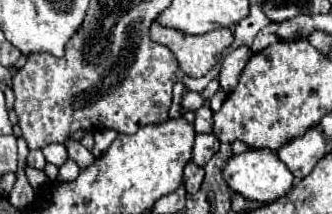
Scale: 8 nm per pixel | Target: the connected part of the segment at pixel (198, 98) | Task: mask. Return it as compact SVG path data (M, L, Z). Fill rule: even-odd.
M185 92L183 102L181 102L181 108L183 108L183 112L187 112L187 110L193 110L195 112L203 104L205 104L205 100L203 100L203 96L199 92Z

